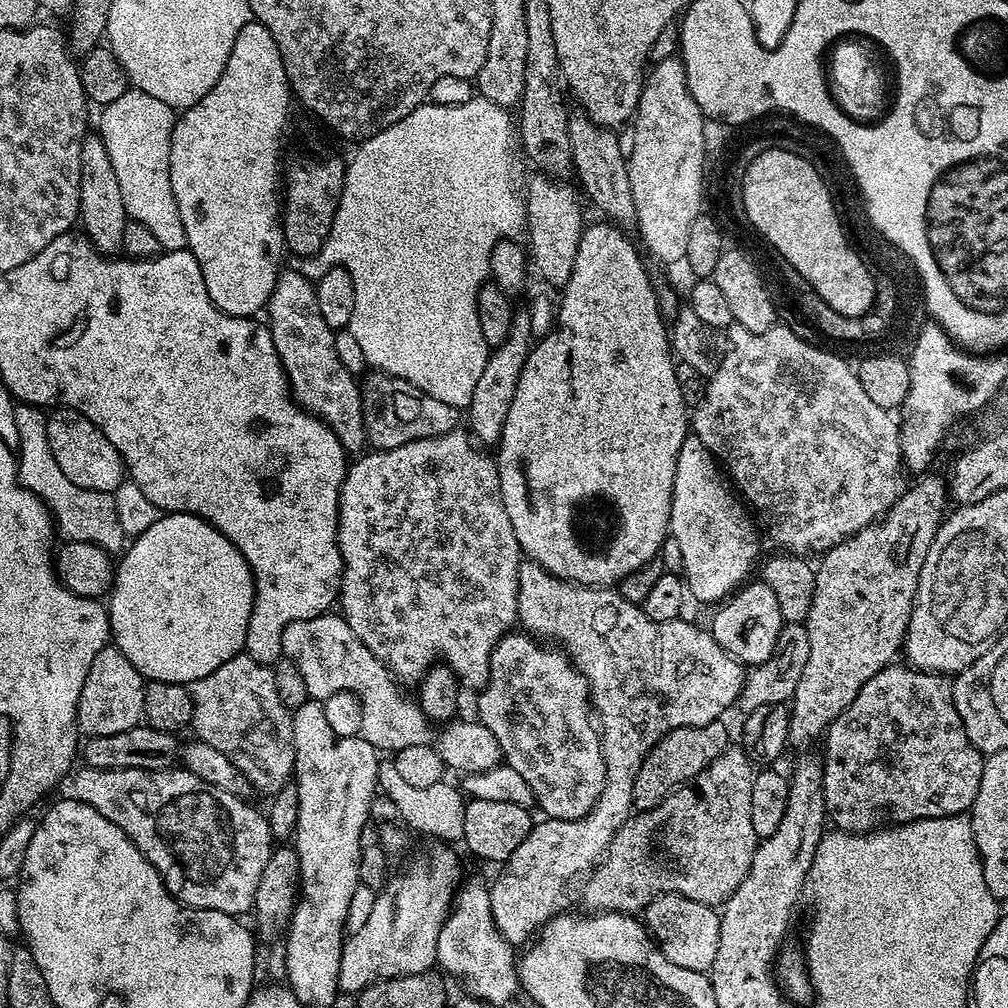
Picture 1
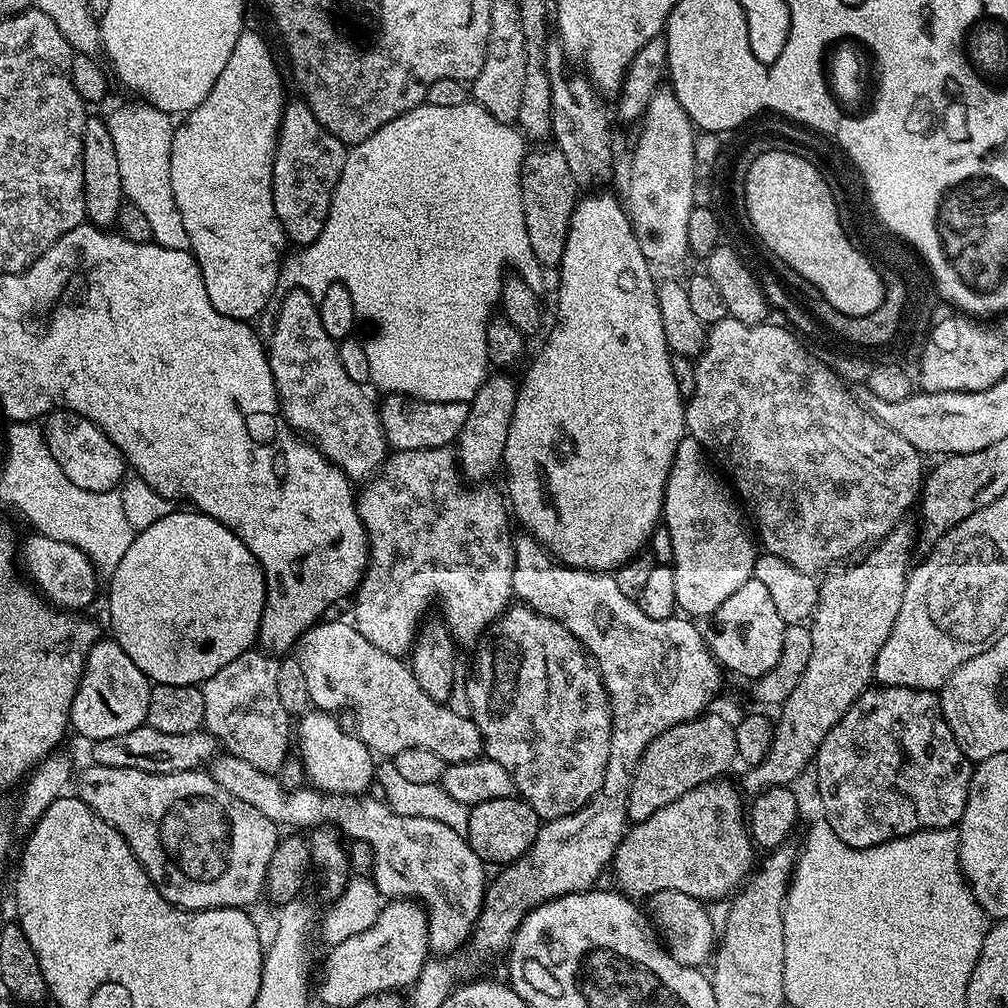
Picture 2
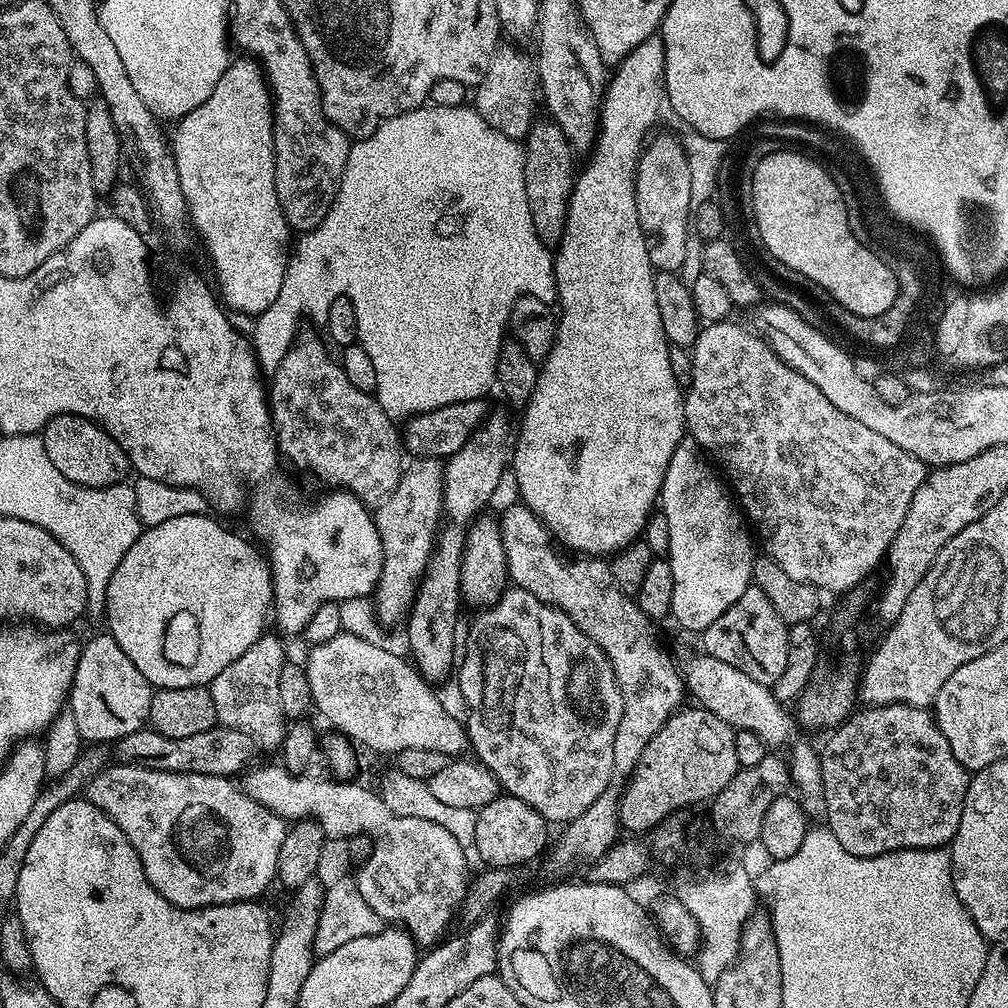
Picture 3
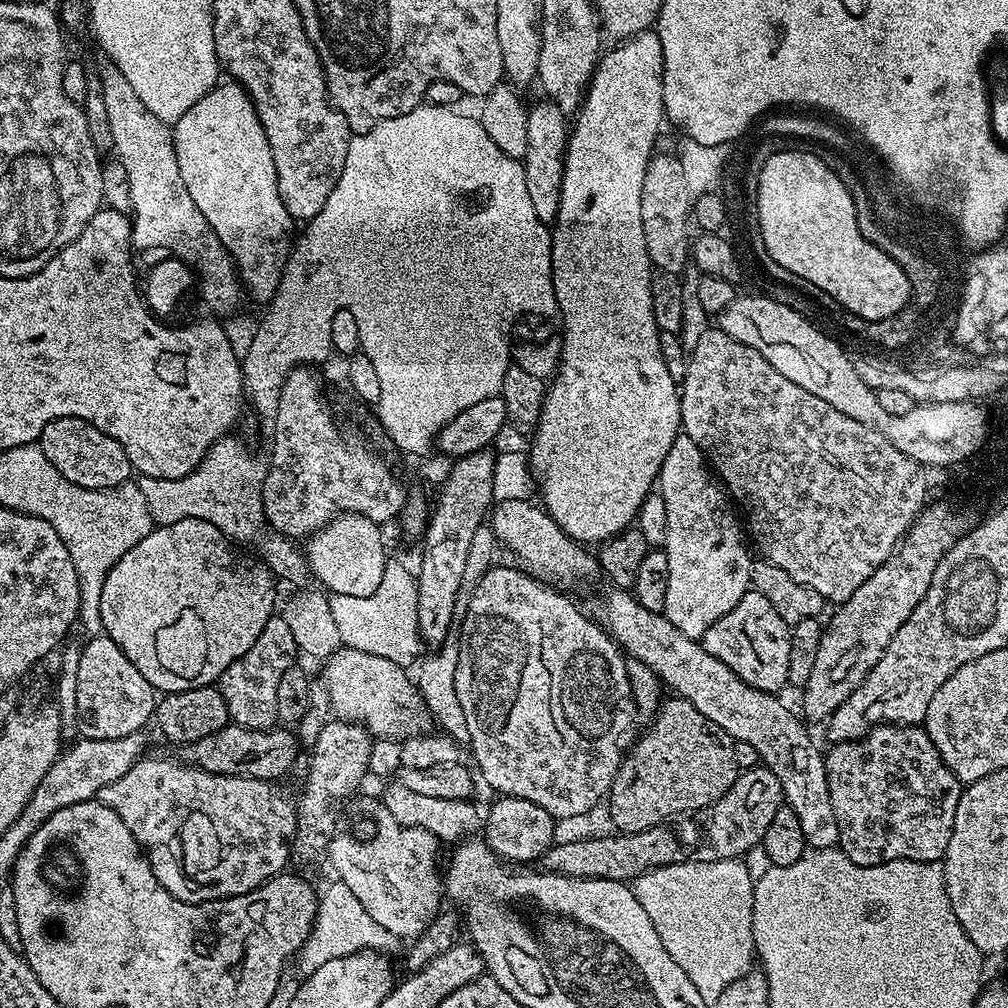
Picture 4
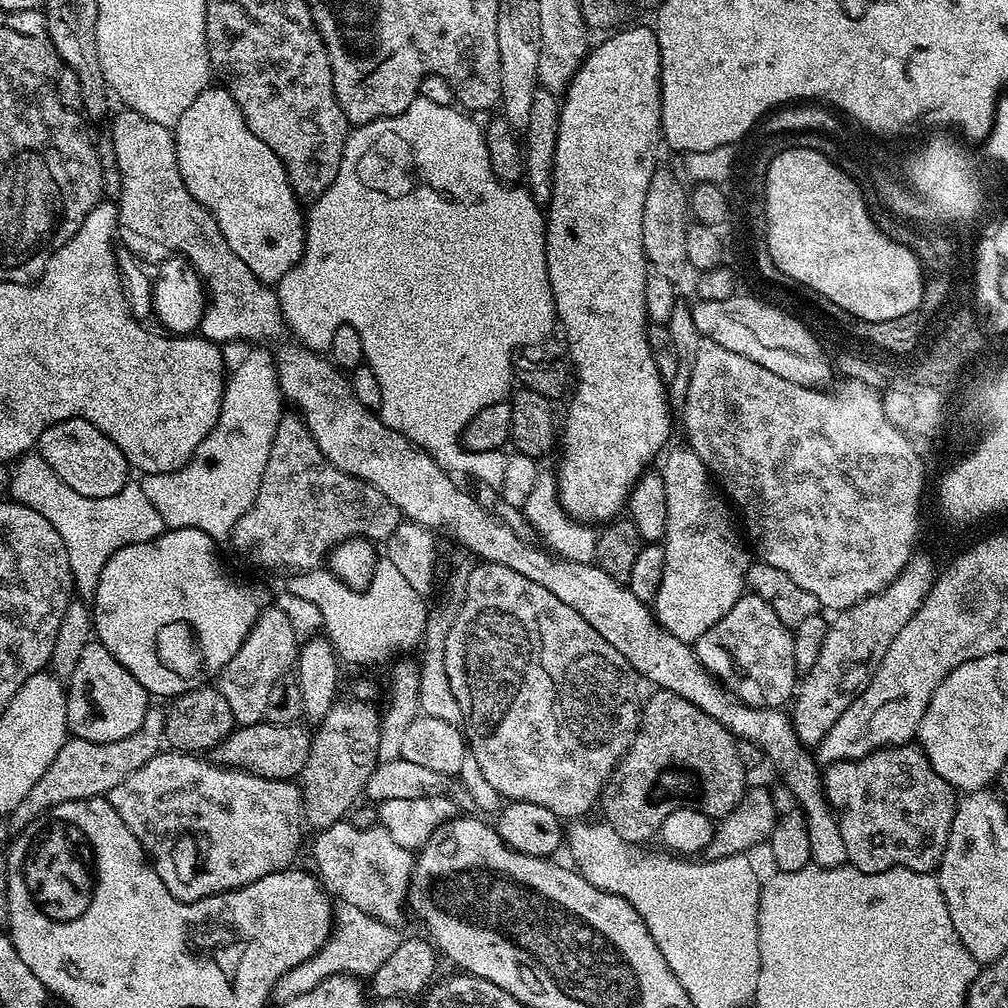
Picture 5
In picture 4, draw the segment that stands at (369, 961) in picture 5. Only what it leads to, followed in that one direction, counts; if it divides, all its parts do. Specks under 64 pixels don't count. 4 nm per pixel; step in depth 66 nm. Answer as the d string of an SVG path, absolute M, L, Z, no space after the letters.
M337 880L331 881L331 883L319 895L312 931L296 958L300 974L303 977L309 976L336 958L348 957L352 953L363 951L390 954L397 944L400 944L399 937L390 934L388 930L375 922L374 918L371 918L370 914L363 909L362 902L351 893L345 883Z

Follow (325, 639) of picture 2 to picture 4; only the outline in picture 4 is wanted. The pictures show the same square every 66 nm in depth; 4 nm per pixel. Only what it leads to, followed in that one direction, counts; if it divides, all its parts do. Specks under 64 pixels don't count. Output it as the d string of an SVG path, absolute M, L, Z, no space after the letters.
M341 647L326 660L322 683L328 703L343 719L361 724L377 740L403 742L412 736L423 736L434 721L420 696L413 677L403 667L374 654Z

